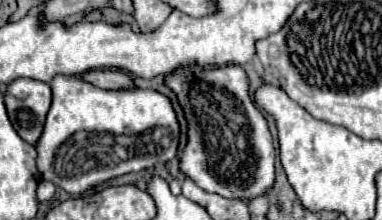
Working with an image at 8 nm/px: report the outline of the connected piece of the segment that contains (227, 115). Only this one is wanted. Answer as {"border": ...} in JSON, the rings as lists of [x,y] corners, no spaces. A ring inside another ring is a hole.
{"border":[[[182,66],[174,72],[164,76],[164,84],[176,94],[178,104],[184,110],[186,122],[188,122],[188,134],[186,134],[186,146],[180,156],[180,172],[184,172],[188,178],[192,178],[202,190],[216,192],[224,198],[238,198],[248,202],[248,198],[260,198],[266,196],[268,190],[274,188],[276,170],[274,170],[274,158],[276,148],[272,134],[268,130],[268,122],[264,112],[258,108],[250,94],[250,80],[248,74],[240,66]]]}

